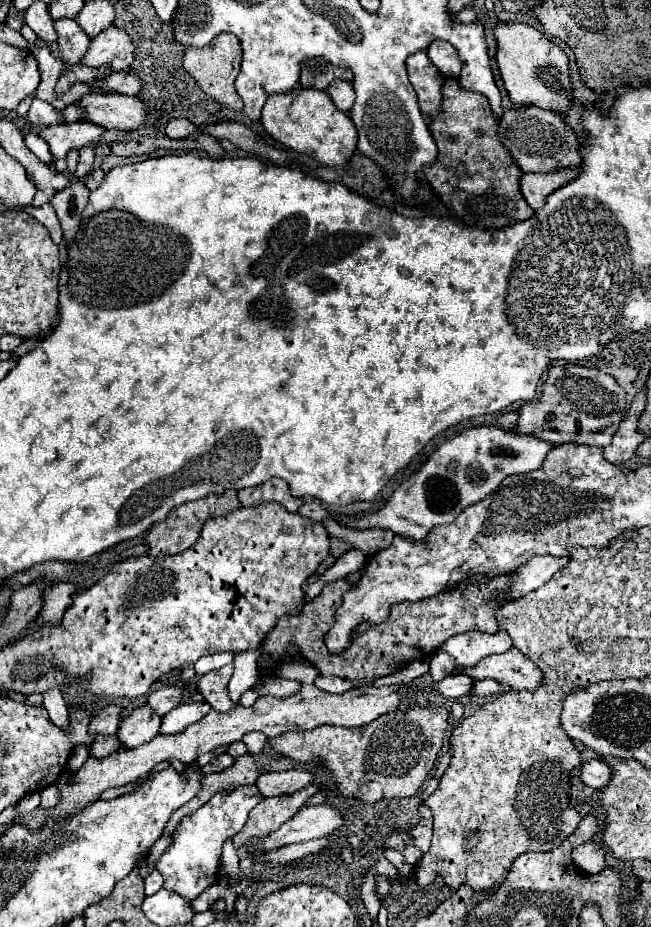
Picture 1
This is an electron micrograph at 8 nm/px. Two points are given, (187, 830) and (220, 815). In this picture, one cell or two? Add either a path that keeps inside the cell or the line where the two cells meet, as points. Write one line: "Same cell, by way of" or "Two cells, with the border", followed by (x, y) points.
Same cell, by way of (215, 825)

